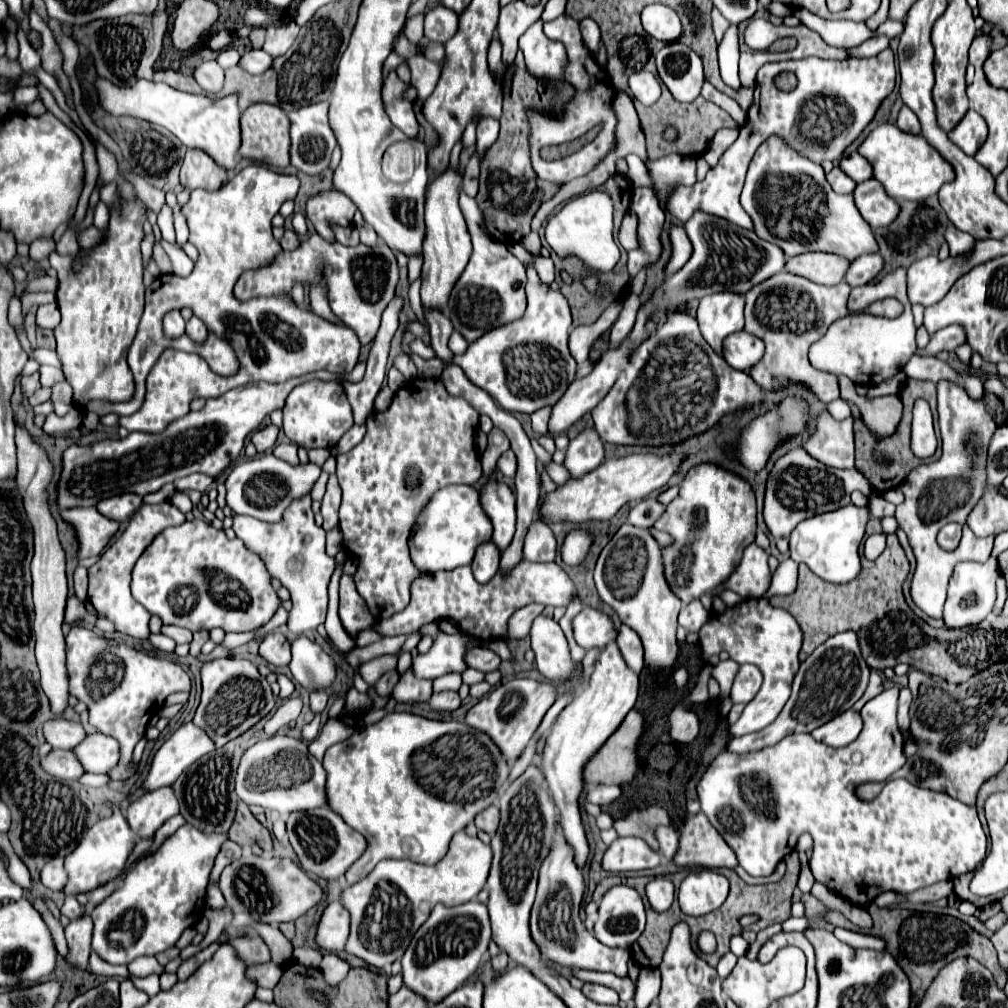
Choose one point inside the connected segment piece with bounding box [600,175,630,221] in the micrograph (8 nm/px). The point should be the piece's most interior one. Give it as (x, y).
(618, 188)

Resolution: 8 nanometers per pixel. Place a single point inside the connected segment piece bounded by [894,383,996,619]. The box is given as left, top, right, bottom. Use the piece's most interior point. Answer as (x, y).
(946, 491)

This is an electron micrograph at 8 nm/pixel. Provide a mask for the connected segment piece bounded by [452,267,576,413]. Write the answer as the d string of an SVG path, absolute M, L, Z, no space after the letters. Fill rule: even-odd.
M528 267L526 299L528 299L528 307L520 319L488 331L486 335L482 335L474 343L470 343L462 355L454 355L452 363L458 365L474 385L488 391L490 397L502 409L520 411L520 413L534 413L536 409L542 409L546 405L554 405L564 395L566 387L574 381L576 361L572 359L572 355L568 351L568 335L570 335L570 327L572 327L568 301L562 293L552 291L548 285L544 285L532 267Z

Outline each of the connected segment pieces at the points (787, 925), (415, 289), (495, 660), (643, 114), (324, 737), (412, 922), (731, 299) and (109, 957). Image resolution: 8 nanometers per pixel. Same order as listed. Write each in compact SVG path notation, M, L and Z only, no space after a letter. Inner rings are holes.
M792 917L782 923L782 930L784 932L799 931L803 932L810 926L810 921L803 918Z
M420 277L410 285L410 293L408 293L408 299L410 299L410 305L412 305L412 309L414 309L414 313L418 315L418 319L422 321L422 323L426 323L424 321L424 313L422 313L422 305L420 305Z
M476 647L472 651L468 651L464 655L464 661L468 667L472 669L478 669L482 673L488 673L488 671L496 671L498 665L500 665L500 657L490 651L490 649L484 649L484 647Z
M662 95L656 105L650 105L650 107L638 105L638 115L642 119L642 129L644 129L644 135L646 135L646 145L648 145L648 157L650 159L660 159L660 157L666 157L670 153L700 157L706 151L708 143L712 141L712 137L718 129L732 127L732 119L720 107L716 107L714 103L710 103L706 99L696 99L688 105L682 105L682 103L674 101L670 95ZM666 127L674 127L678 131L678 137L674 141L664 139L664 129Z
M328 719L328 723L322 727L318 737L308 745L308 749L310 749L310 753L316 755L316 759L322 761L322 755L326 753L326 749L330 745L346 739L350 733L354 733L354 727L346 727L340 719Z
M464 831L452 837L448 853L436 865L382 859L364 879L340 893L340 901L350 913L350 935L344 951L376 969L392 965L404 955L410 939L428 919L436 903L454 907L476 899L486 885L490 861L490 847L478 837L468 837Z
M714 293L698 305L698 325L708 345L722 355L722 339L744 327L744 297L738 293Z
M182 825L160 849L140 859L118 889L90 911L94 921L92 949L112 965L128 965L140 955L156 955L172 947L186 927L192 927L204 909L204 895L214 857L226 835L206 835Z

